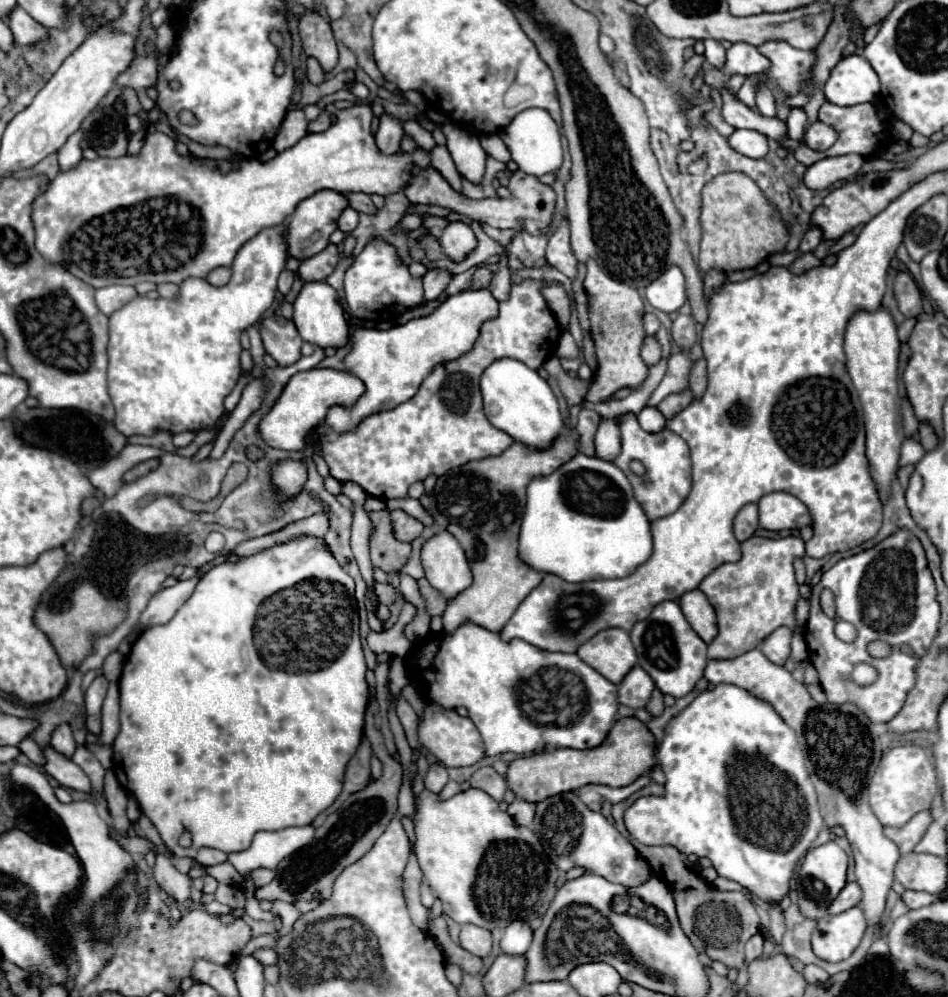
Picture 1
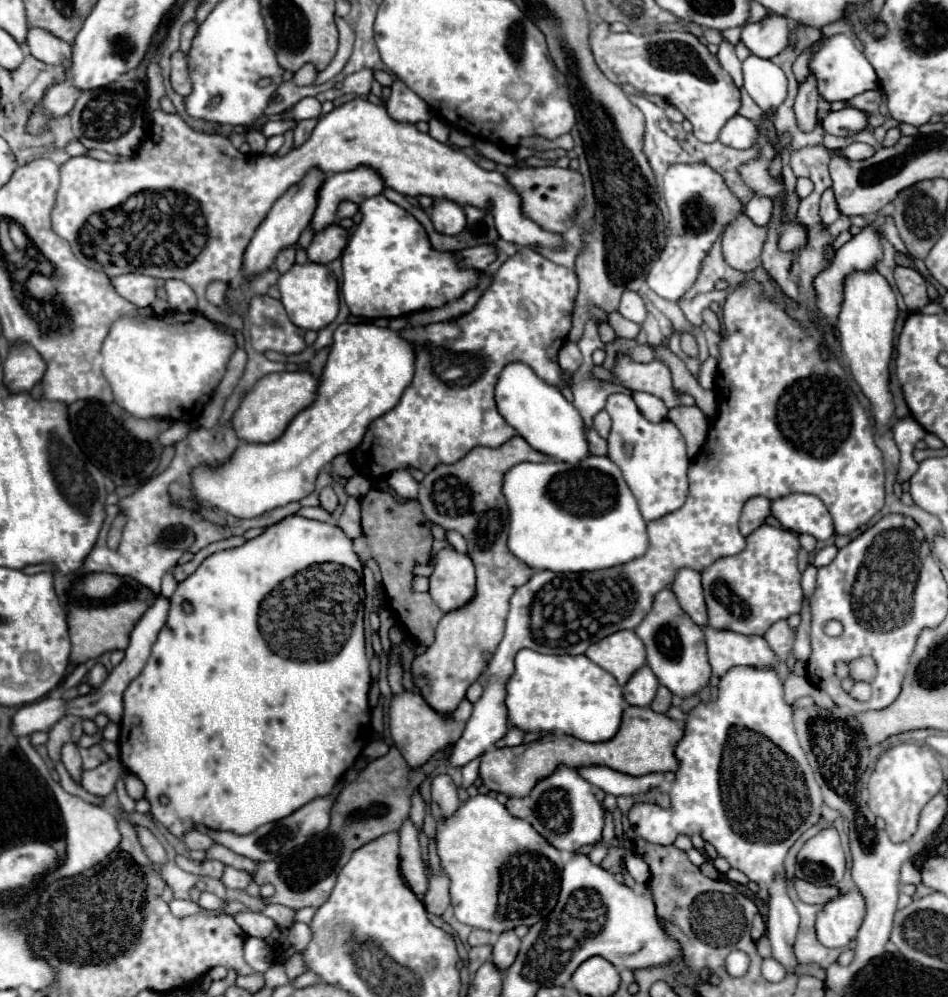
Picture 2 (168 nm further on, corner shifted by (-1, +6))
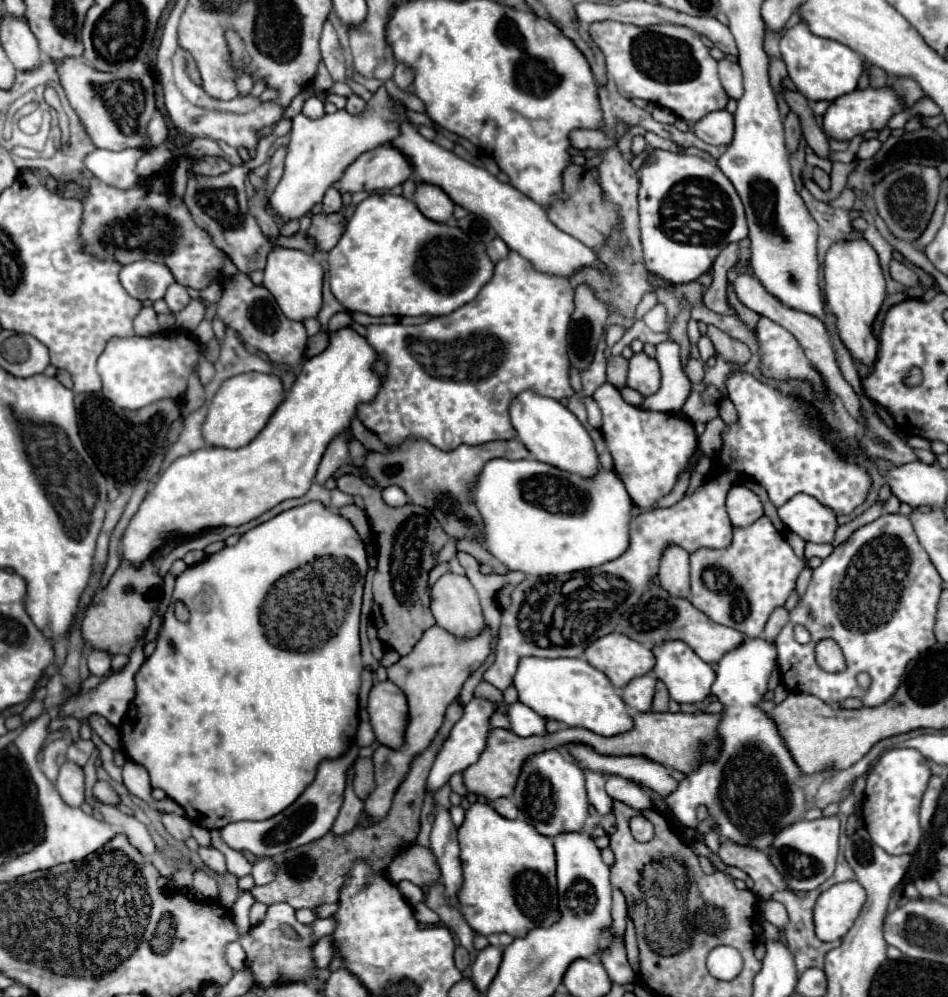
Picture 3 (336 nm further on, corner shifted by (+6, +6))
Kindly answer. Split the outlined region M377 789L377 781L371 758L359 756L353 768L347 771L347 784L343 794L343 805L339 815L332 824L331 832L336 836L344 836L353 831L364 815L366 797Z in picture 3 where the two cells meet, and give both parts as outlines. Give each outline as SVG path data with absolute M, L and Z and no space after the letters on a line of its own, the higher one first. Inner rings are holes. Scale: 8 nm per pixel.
M359 756L354 762L353 768L355 772L351 784L353 785L354 794L356 794L359 799L366 800L366 797L377 789L373 762L371 758Z
M354 768L347 771L347 784L343 794L343 805L331 827L331 832L336 836L344 836L352 832L356 824L359 824L360 816L364 815L363 799L359 799L354 794L353 785L351 784L354 772Z

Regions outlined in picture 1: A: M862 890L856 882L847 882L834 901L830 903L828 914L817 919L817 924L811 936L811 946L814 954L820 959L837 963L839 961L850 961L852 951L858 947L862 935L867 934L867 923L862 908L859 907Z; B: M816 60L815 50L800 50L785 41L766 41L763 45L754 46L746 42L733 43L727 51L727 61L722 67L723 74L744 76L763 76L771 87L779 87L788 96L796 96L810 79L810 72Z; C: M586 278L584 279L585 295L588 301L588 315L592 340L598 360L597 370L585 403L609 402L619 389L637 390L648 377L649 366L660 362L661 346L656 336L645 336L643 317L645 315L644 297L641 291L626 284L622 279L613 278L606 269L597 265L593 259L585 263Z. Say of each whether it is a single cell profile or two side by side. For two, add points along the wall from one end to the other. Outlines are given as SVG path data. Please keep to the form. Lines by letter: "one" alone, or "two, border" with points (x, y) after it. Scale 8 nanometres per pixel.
A: two, border (858, 906), (851, 906), (835, 914), (828, 913)
B: two, border (757, 46), (770, 62), (766, 72), (762, 75)
C: two, border (645, 336), (641, 343), (639, 354), (649, 365)

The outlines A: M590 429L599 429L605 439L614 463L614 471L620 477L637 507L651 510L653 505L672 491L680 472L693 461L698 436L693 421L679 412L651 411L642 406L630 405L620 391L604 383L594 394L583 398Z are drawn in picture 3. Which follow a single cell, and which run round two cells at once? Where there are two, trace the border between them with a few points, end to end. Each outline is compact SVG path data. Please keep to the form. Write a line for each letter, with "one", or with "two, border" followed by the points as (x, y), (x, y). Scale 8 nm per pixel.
A: two, border (592, 396), (601, 415), (599, 430)

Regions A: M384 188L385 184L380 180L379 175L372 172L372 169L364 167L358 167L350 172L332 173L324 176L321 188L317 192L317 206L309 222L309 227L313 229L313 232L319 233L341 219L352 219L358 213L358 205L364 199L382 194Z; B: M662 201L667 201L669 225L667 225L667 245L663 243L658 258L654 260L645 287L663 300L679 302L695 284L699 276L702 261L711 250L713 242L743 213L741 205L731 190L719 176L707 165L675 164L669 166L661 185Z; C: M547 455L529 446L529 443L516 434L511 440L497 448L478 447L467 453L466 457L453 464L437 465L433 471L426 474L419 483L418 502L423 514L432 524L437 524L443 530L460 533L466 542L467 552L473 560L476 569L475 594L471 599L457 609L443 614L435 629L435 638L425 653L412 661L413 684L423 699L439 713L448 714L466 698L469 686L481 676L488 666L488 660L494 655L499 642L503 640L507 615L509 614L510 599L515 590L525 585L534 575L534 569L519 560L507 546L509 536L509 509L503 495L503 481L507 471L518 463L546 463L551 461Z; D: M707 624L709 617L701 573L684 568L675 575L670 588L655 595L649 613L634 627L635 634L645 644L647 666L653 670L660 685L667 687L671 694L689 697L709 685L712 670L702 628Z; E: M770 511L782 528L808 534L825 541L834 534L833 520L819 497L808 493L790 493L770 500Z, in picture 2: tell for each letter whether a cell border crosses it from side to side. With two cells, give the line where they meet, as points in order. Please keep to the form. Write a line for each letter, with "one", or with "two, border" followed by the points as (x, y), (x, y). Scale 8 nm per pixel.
A: two, border (357, 206), (352, 200), (343, 200), (336, 208), (335, 218), (337, 220)
B: one
C: one
D: two, border (670, 587), (680, 608), (701, 628)
E: one

